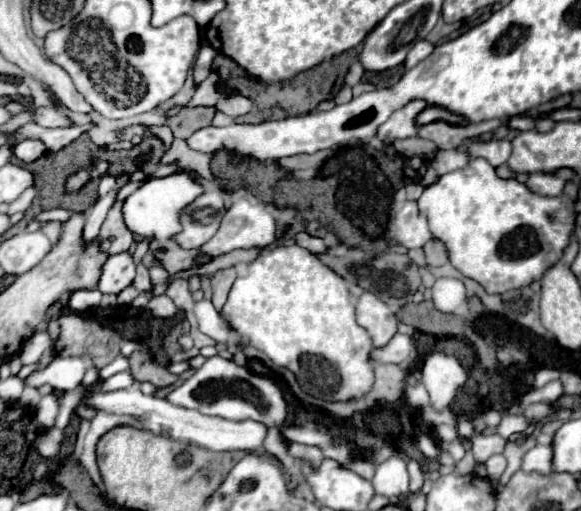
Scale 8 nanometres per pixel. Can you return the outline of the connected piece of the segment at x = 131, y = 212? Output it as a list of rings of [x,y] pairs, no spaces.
[[[185,172],[169,174],[169,176],[157,178],[157,180],[151,178],[125,200],[125,206],[123,206],[125,224],[135,234],[141,234],[147,238],[155,236],[157,240],[167,240],[181,230],[179,212],[201,194],[203,194],[203,188],[195,180],[191,180]]]

